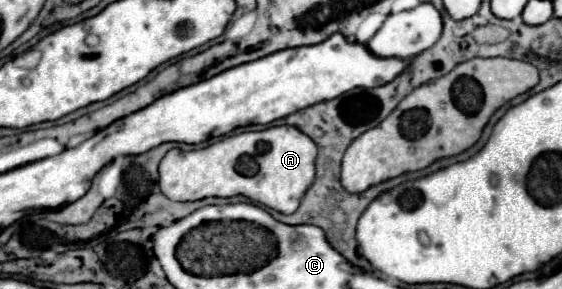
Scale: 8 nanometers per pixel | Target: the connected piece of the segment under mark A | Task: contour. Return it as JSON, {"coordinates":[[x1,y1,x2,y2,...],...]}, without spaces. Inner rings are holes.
{"coordinates":[[279,125,279,127,269,127,265,131,245,131,239,135,231,135,225,137,205,149,197,149,197,151,179,151,179,149,171,149,159,163,159,187,163,191,165,197,169,197,171,201,197,201,203,197,233,197,233,195,245,195,255,203,261,203,265,207,271,207,279,213,295,213,301,197,305,195,305,191,311,187,313,179,315,179,315,157,317,157,317,145,305,135,301,133,297,127,291,125],[259,141,269,143,269,151,263,155,255,153,255,145],[243,155,253,157,253,161,241,161]]}

